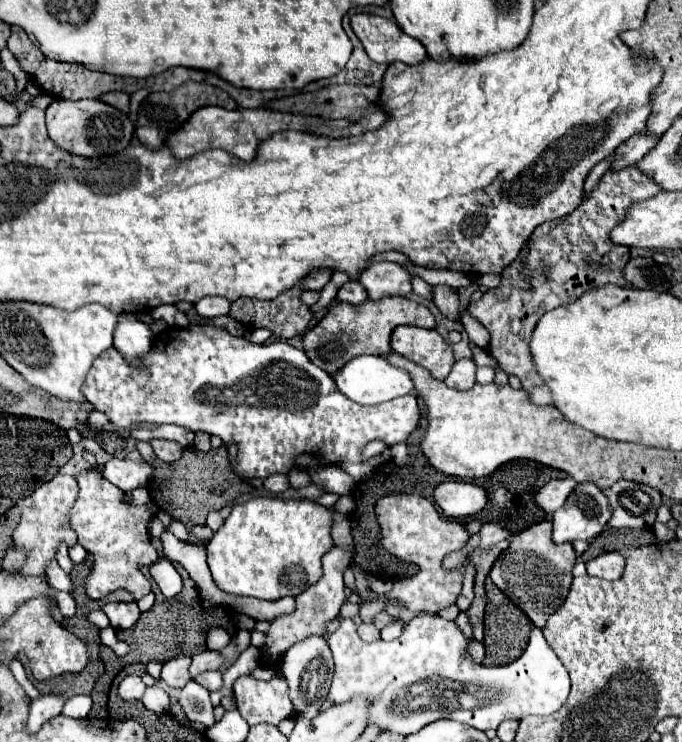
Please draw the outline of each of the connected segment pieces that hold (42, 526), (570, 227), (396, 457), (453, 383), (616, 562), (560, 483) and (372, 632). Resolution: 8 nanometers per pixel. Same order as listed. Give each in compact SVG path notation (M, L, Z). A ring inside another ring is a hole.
M55 474L53 480L41 484L33 494L29 494L29 496L25 496L25 498L21 498L17 502L17 508L21 510L21 520L13 530L13 544L27 554L27 560L19 568L19 574L47 578L47 564L51 560L55 560L57 546L61 542L65 542L67 546L73 546L77 542L75 532L65 528L65 524L67 524L65 514L71 508L75 498L77 498L77 482L75 482L75 478Z
M627 166L621 172L605 172L597 186L583 196L581 204L569 216L537 226L527 244L523 244L519 256L501 272L501 284L487 290L467 308L469 314L489 330L491 340L487 352L495 358L497 368L507 376L517 376L533 404L551 404L551 394L537 374L529 352L529 340L537 320L547 310L575 302L591 288L605 284L631 286L623 280L629 248L613 244L609 232L625 216L629 204L651 198L657 192L661 192L659 184L637 166Z
M403 442L391 446L391 454L393 454L393 462L397 466L407 466L407 446Z
M457 360L453 370L445 378L445 384L455 390L469 390L475 384L475 362L473 360Z
M605 552L587 562L587 574L603 580L617 580L623 574L623 556L619 552Z
M563 478L563 480L551 480L547 482L535 496L537 504L547 512L555 512L567 502L567 496L577 488L577 482L573 478Z
M362 623L358 626L357 632L362 640L366 642L375 641L380 638L380 631L372 623Z

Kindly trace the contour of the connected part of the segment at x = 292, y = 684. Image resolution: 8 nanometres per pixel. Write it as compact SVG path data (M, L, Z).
M307 636L307 640L301 640L291 646L291 650L285 652L281 660L281 670L285 680L289 682L291 700L297 710L297 718L313 718L319 714L323 702L327 700L327 690L333 678L333 656L327 644L325 636Z

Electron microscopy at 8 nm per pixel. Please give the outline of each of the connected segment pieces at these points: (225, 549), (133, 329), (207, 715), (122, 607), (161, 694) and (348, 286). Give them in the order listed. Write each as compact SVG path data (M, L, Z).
M253 498L235 506L225 524L213 534L207 546L207 564L215 584L237 596L251 596L259 600L279 600L285 596L297 598L321 576L321 556L331 548L333 512L313 500L279 500Z
M133 314L119 316L113 344L131 366L143 368L143 360L151 350L153 338L155 334L151 332L151 328L145 322L139 322L137 318L133 318Z
M189 682L181 690L177 702L181 704L187 720L197 720L197 722L203 722L205 726L215 724L213 708L211 708L211 702L209 702L209 692L203 686L199 686L197 682Z
M109 602L101 610L107 614L107 618L109 618L109 622L111 622L111 626L115 630L131 628L139 618L139 608L137 608L135 602L129 602L129 604L125 604L125 602Z
M149 686L149 688L145 690L141 702L143 702L143 706L145 706L147 710L155 712L157 716L169 712L169 696L167 696L167 692L165 692L163 688L159 688L159 686Z
M349 280L339 288L337 300L349 302L349 304L361 304L367 300L367 290L357 280Z

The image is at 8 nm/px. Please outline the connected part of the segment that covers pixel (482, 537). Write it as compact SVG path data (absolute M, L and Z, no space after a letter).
M483 524L479 530L479 548L485 550L489 546L493 546L495 542L507 538L507 530L499 524Z

